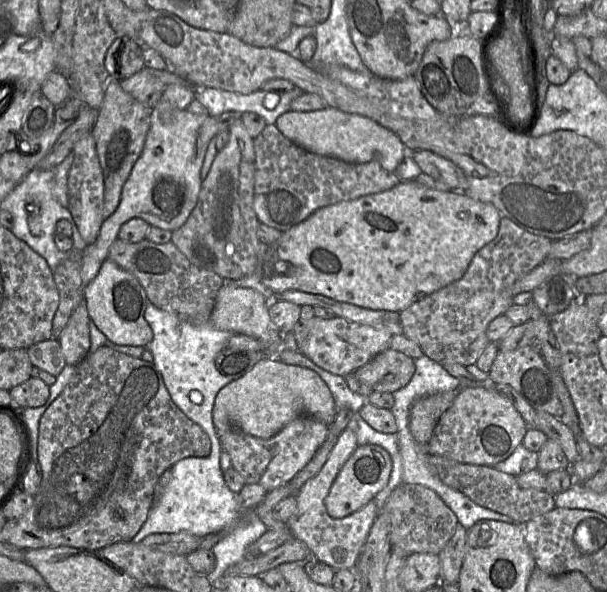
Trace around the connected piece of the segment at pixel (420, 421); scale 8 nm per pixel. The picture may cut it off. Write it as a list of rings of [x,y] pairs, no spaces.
[[[451,390],[423,397],[411,406],[409,429],[421,445],[427,445],[441,415],[452,405],[460,390]]]

